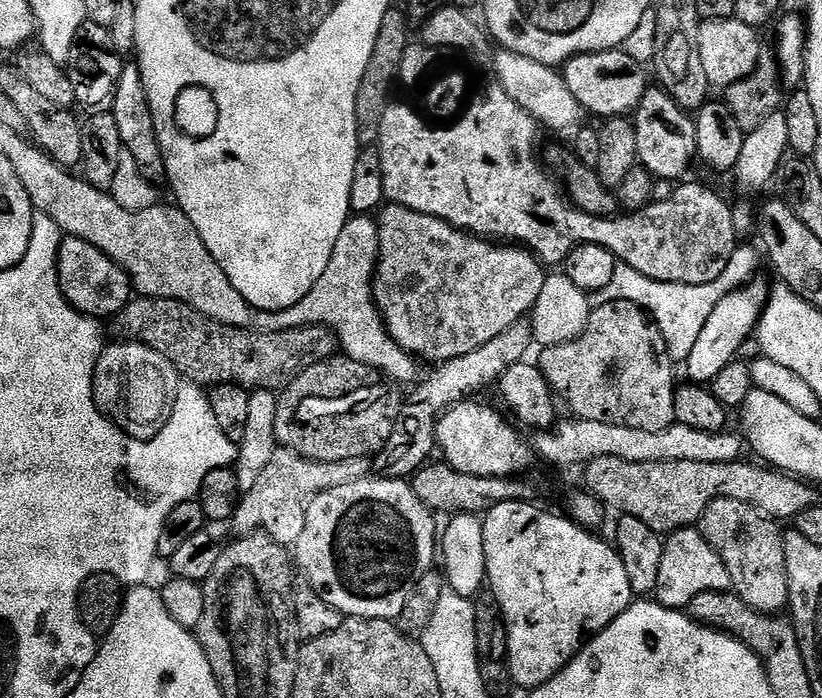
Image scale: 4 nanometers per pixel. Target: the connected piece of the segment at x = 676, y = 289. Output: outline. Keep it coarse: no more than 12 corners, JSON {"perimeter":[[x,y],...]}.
{"perimeter":[[737,246],[722,278],[660,284],[617,263],[592,308],[634,302],[673,361],[687,362],[726,294],[757,275],[757,249]]}

